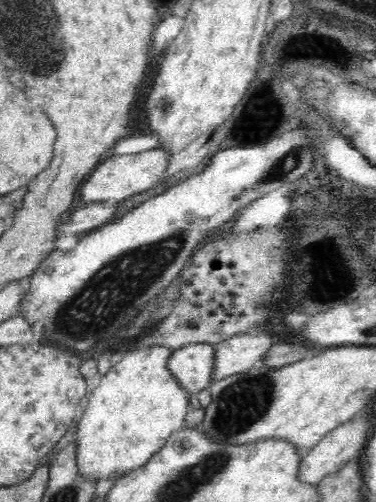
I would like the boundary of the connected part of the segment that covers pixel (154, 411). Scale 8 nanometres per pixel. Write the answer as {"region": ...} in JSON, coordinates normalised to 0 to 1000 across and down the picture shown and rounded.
{"region":[[[388,691],[386,695],[362,695],[359,699],[335,701],[322,713],[322,721],[298,729],[269,753],[263,769],[258,769],[242,785],[231,801],[231,813],[218,825],[215,835],[205,847],[205,861],[199,861],[199,878],[205,882],[202,926],[210,944],[231,956],[279,956],[282,952],[316,954],[343,940],[380,928],[407,906],[418,904],[431,888],[439,888],[441,878],[457,869],[460,861],[492,849],[492,827],[508,817],[503,807],[503,781],[481,773],[481,765],[471,763],[471,755],[447,735],[447,713],[455,709],[460,697],[447,691]]]}

